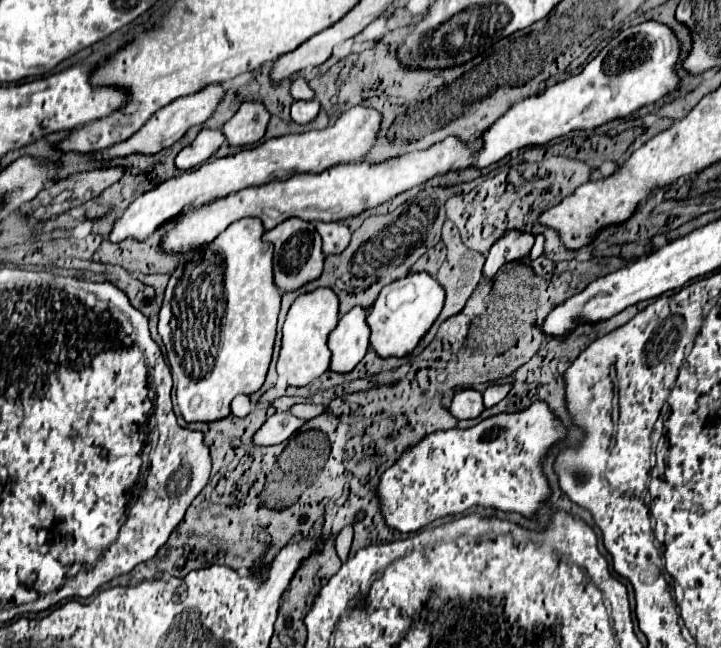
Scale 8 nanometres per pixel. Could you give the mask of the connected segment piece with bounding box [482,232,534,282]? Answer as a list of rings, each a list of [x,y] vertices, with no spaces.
[[[506,232],[506,236],[502,240],[498,240],[498,244],[494,244],[490,248],[484,270],[482,270],[482,278],[490,282],[504,264],[518,262],[518,260],[526,258],[530,254],[530,250],[532,250],[532,244],[534,244],[532,234]]]

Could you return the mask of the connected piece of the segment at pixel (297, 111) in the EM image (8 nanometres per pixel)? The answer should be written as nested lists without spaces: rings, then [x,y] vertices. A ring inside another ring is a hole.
[[[296,100],[292,102],[292,110],[290,110],[290,116],[294,122],[298,124],[308,124],[310,120],[314,120],[320,112],[320,104],[318,100]]]

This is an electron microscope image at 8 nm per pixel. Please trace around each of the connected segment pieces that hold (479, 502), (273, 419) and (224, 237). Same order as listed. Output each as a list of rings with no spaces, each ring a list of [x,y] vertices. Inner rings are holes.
[[[540,400],[524,412],[498,414],[482,420],[468,430],[466,440],[460,438],[460,432],[452,430],[432,433],[418,446],[410,448],[410,452],[404,452],[402,458],[382,474],[378,498],[384,520],[390,528],[410,534],[432,524],[436,518],[458,514],[472,506],[532,516],[550,496],[542,462],[562,434],[562,424]],[[452,434],[458,434],[458,438],[454,440]],[[450,440],[454,440],[454,444],[450,444]],[[474,472],[478,472],[478,476],[472,476]]]
[[[276,412],[274,416],[270,416],[266,420],[266,424],[256,432],[254,442],[260,446],[272,446],[272,444],[280,444],[284,440],[288,440],[294,432],[298,432],[302,426],[306,424],[306,420],[296,418],[290,412]]]
[[[248,218],[248,220],[238,220],[234,224],[230,224],[222,234],[218,234],[218,238],[214,242],[210,242],[206,248],[198,248],[194,252],[184,254],[178,260],[176,272],[170,276],[168,288],[166,288],[166,296],[162,302],[162,310],[160,310],[160,322],[158,322],[158,334],[166,346],[166,354],[168,354],[168,362],[172,368],[172,376],[176,382],[176,404],[182,412],[182,418],[186,422],[216,422],[222,418],[230,416],[230,402],[234,396],[238,394],[254,394],[262,388],[268,366],[270,366],[270,358],[272,358],[272,348],[274,348],[274,338],[276,338],[276,320],[278,320],[278,312],[280,312],[280,292],[278,288],[274,288],[274,278],[272,278],[272,248],[268,248],[262,242],[262,222]]]

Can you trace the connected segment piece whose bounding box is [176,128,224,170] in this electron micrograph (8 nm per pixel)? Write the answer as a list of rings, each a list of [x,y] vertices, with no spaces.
[[[202,128],[196,140],[182,148],[176,156],[176,166],[180,170],[190,170],[204,164],[224,142],[224,134],[218,128]]]

